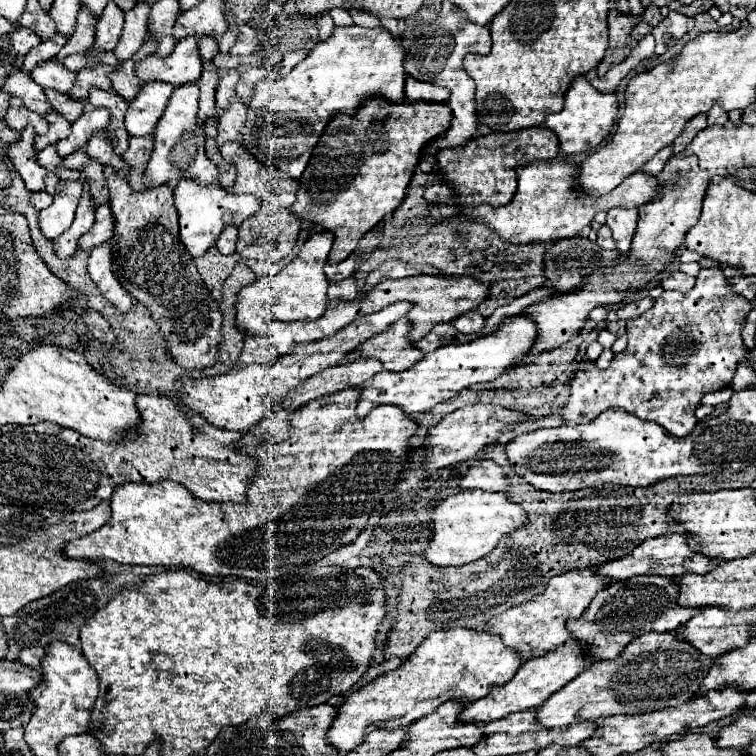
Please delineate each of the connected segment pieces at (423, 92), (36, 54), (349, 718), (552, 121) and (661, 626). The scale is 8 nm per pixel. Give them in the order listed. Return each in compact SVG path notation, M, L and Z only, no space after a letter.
M407 78L405 80L405 100L407 102L415 102L415 100L431 100L431 102L445 102L449 100L451 92L449 88L431 84L431 82L421 82L415 78Z
M55 34L53 38L49 38L49 40L45 40L43 44L35 46L33 50L29 50L29 58L25 58L25 66L23 66L23 70L25 70L25 72L31 72L33 66L37 66L39 62L45 62L45 60L55 58L57 52L65 46L65 42L67 42L67 36L63 36L63 34Z
M473 628L431 632L397 670L377 676L343 700L337 722L333 722L329 732L329 744L339 752L351 752L363 742L367 728L409 726L447 700L461 698L465 702L475 702L489 694L491 688L507 684L521 664L521 654L503 646L497 634Z
M577 76L565 92L563 110L549 114L549 118L545 118L545 124L559 136L563 154L577 154L595 148L611 132L615 116L617 116L617 94L599 92L597 88L593 88L587 76Z
M635 576L629 580L611 582L593 602L587 606L585 614L577 620L569 620L569 632L575 640L589 646L593 660L613 660L625 646L629 646L637 636L655 630L671 632L687 624L703 608L685 608L679 606L679 586L671 578L663 576Z

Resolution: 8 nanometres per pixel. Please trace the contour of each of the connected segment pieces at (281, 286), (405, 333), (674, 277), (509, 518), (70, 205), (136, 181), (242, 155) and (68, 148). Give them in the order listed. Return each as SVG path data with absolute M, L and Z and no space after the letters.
M317 232L309 236L301 254L293 258L279 274L271 278L259 278L253 284L245 286L237 298L237 326L247 334L261 334L261 322L281 320L281 322L311 322L317 320L327 308L327 288L329 280L325 278L323 266L327 254L333 246L335 236L331 232Z
M399 318L385 330L385 334L377 334L353 354L351 360L357 358L377 358L383 362L385 370L391 372L401 372L405 368L415 366L419 360L425 358L425 352L415 348L415 344L409 340L409 330L411 322L407 318Z
M671 272L671 276L667 276L665 280L661 280L661 286L665 290L677 290L677 292L687 294L695 286L695 278L687 276L683 272Z
M463 490L459 494L447 496L433 510L433 540L423 556L435 566L463 566L485 558L501 542L503 536L509 536L527 522L527 514L517 502L509 498L507 492Z
M61 180L61 186L55 194L55 200L49 208L39 212L41 218L41 232L47 238L57 238L59 234L63 234L73 218L75 218L75 210L77 204L81 200L81 182L71 182L71 180Z
M143 136L143 138L131 138L129 148L123 154L125 162L131 166L129 174L129 184L133 190L145 190L145 166L147 160L151 158L153 152L153 136Z
M237 140L225 142L221 146L221 154L227 160L231 160L233 164L237 164L237 192L253 192L263 200L261 210L239 226L237 254L241 254L241 258L279 262L293 250L293 246L297 244L299 232L301 232L301 218L297 218L291 210L297 190L299 190L299 182L295 178L291 178L287 172L269 170L267 166L263 166Z
M89 108L89 110L85 110L85 114L81 114L81 118L73 122L71 134L65 140L55 144L57 152L65 158L73 150L81 148L91 138L93 132L105 128L107 124L109 124L109 110L105 110L105 108Z

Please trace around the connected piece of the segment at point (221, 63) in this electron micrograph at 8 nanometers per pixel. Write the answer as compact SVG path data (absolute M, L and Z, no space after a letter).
M218 53L213 58L213 64L216 68L237 68L240 65L240 58L228 54Z

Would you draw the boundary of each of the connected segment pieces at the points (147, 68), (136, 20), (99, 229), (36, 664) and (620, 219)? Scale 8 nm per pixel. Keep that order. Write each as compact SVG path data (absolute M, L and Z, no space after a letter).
M195 34L181 38L169 56L165 58L157 54L147 56L145 60L137 62L135 70L141 84L147 80L161 80L173 86L181 86L185 82L197 82L203 70L203 60L199 54L199 38Z
M137 2L129 12L125 12L125 26L123 26L121 42L115 48L115 54L119 60L131 58L139 50L139 46L147 40L149 12L151 12L149 2Z
M99 204L97 214L95 214L95 224L87 234L83 234L83 238L79 240L79 248L91 250L91 248L111 240L113 228L115 228L115 222L113 222L113 212L109 210L109 204Z
M31 646L31 648L25 648L21 654L19 654L19 660L35 670L41 670L41 658L45 656L45 648L39 648L39 646Z
M613 208L607 212L607 222L605 222L611 232L613 232L613 240L617 244L617 250L621 254L629 254L631 252L631 242L635 236L635 228L637 228L637 210L621 210L621 208Z

